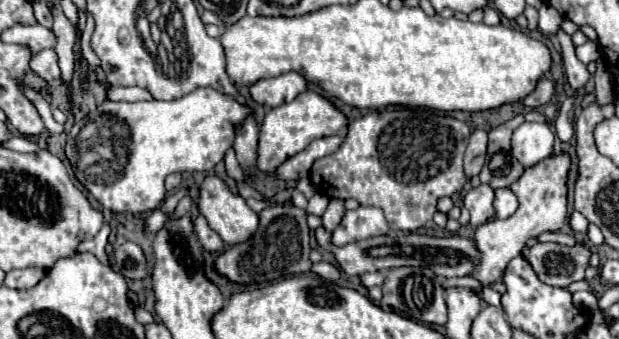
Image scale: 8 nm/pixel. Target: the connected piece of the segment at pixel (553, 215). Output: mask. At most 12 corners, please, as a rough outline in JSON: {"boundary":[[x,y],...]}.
{"boundary":[[554,153],[510,185],[520,201],[476,229],[470,277],[502,277],[530,237],[568,219],[570,155]]}

